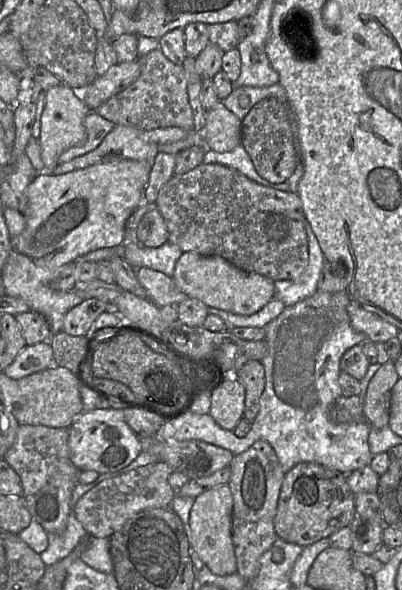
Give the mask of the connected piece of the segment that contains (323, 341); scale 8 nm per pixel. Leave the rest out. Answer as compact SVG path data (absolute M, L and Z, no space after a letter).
M346 290L337 293L316 292L294 305L286 306L277 318L267 324L265 341L268 352L261 360L265 370L265 388L260 398L259 413L245 437L239 438L233 431L221 428L210 413L197 414L191 410L178 418L165 421L154 436L157 439L199 440L210 444L221 441L221 444L233 451L249 449L256 441L264 440L274 449L284 473L303 462L318 463L344 474L368 466L373 458L368 444L371 428L369 423L364 420L359 423L334 424L327 417L330 404L342 396L339 375L343 354L351 347L367 341L365 334L351 326L347 311L350 302L351 298Z

